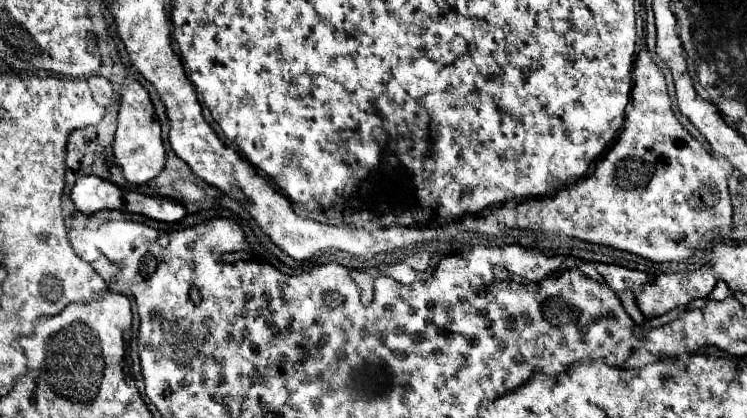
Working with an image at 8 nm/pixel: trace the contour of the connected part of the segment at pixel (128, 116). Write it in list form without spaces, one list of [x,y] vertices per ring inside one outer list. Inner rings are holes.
[[[124,79],[120,89],[118,129],[114,135],[114,159],[122,169],[124,179],[132,185],[146,185],[162,171],[164,157],[166,153],[160,137],[160,123],[154,121],[154,107],[146,89],[134,79]]]

